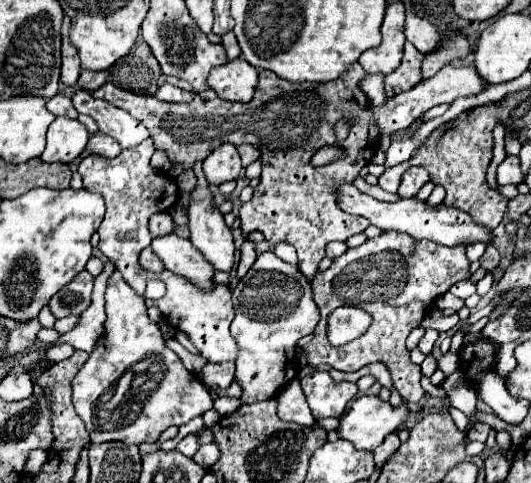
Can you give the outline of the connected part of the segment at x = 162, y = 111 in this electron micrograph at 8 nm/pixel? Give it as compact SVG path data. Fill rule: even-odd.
M353 63L335 81L305 91L299 89L297 83L289 83L279 79L275 73L261 71L259 85L249 103L221 101L211 89L207 89L197 93L191 103L173 105L161 103L151 95L123 91L113 83L105 83L93 91L93 97L109 101L145 123L145 127L153 131L155 147L165 149L171 163L183 163L185 169L193 169L195 161L203 161L223 143L259 145L263 173L251 201L243 204L239 211L243 236L246 238L251 231L261 231L271 245L277 245L279 241L291 243L299 255L301 273L311 279L317 273L321 257L325 257L327 243L347 241L351 235L363 233L369 227L369 221L363 217L343 213L335 199L335 187L341 183L353 183L359 171L373 159L381 137L379 129L373 127L371 121L371 103L359 89L359 81L363 77L365 71L361 65ZM347 117L355 121L351 133L345 141L337 141L333 125L337 119ZM325 145L343 147L345 157L325 167L313 167L311 157Z

